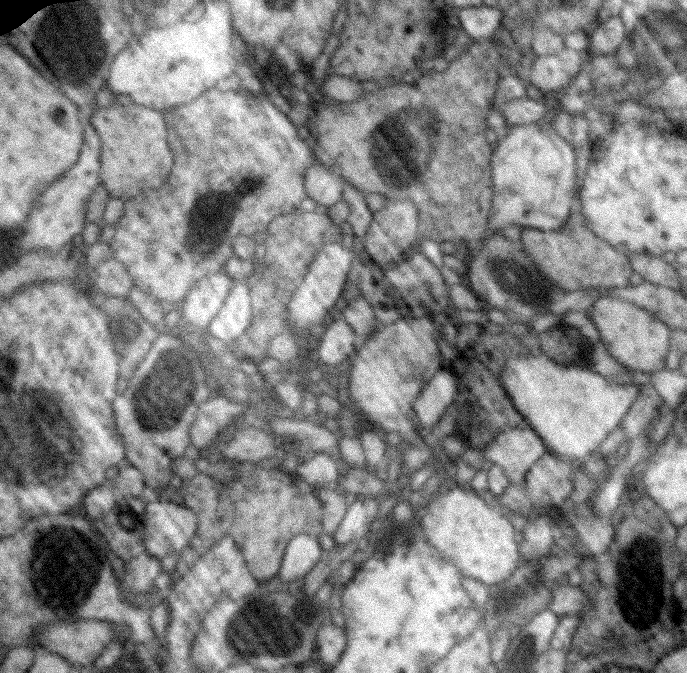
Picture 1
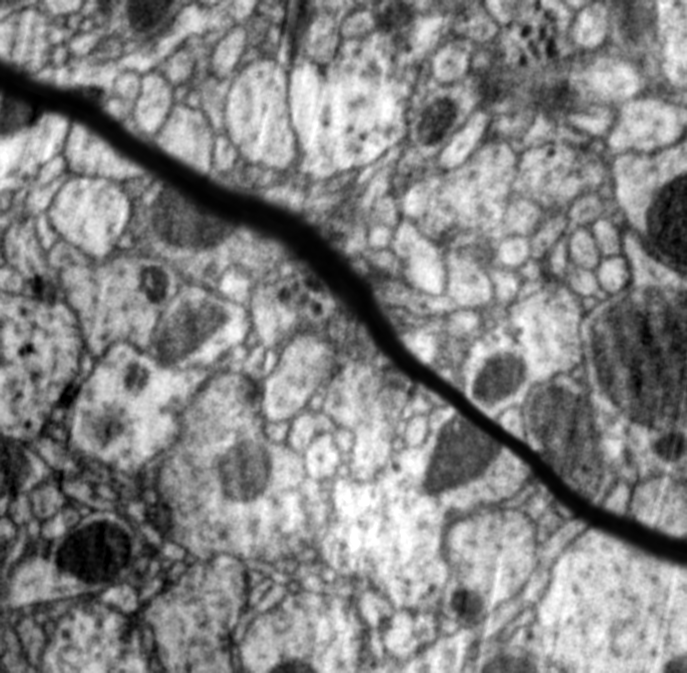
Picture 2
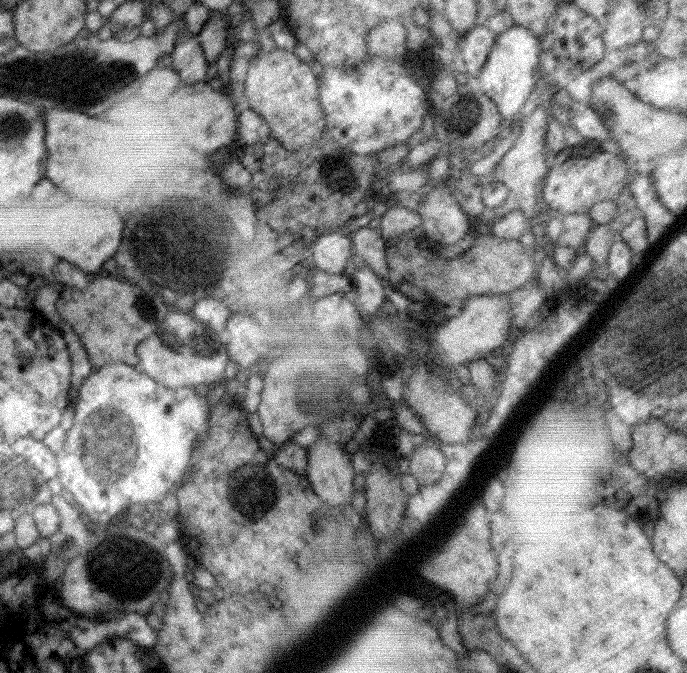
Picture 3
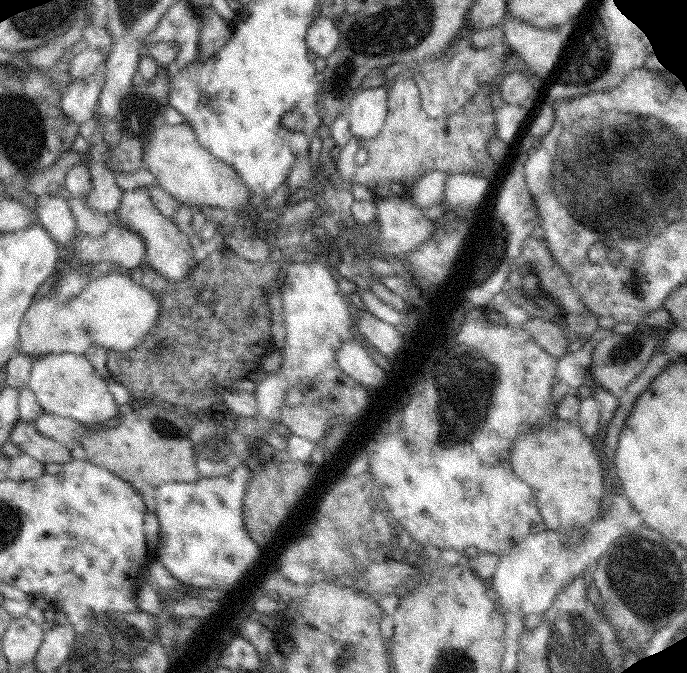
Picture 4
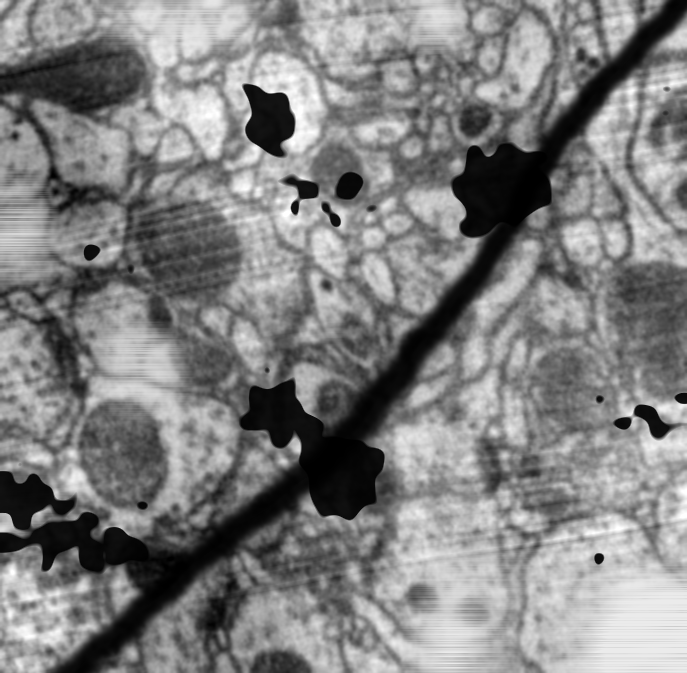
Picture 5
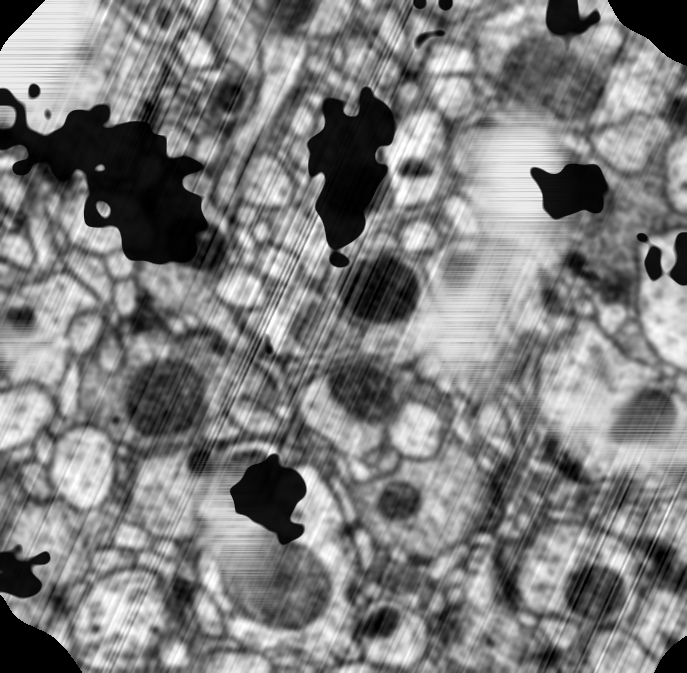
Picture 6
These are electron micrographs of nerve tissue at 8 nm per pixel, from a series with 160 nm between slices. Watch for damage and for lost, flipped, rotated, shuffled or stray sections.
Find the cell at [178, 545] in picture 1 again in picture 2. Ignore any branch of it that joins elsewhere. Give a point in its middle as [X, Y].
[582, 248]

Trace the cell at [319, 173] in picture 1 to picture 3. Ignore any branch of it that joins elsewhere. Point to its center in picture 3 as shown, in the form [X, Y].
[330, 474]

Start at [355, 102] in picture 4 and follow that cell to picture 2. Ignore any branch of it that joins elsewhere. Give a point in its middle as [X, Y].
[467, 139]

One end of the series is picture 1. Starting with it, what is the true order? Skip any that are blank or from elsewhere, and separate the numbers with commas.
1, 4, 2, 3, 5, 6

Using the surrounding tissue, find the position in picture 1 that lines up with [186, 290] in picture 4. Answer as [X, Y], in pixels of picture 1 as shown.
[510, 422]

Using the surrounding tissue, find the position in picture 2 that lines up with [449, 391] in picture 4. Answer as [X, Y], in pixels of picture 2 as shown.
[442, 458]

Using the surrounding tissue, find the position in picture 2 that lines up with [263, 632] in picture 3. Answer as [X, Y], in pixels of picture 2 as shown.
[229, 589]

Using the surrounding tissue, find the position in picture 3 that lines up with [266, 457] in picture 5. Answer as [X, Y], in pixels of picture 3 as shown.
[241, 435]

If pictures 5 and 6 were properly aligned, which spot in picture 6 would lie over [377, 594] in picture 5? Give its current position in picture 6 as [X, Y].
[588, 471]

